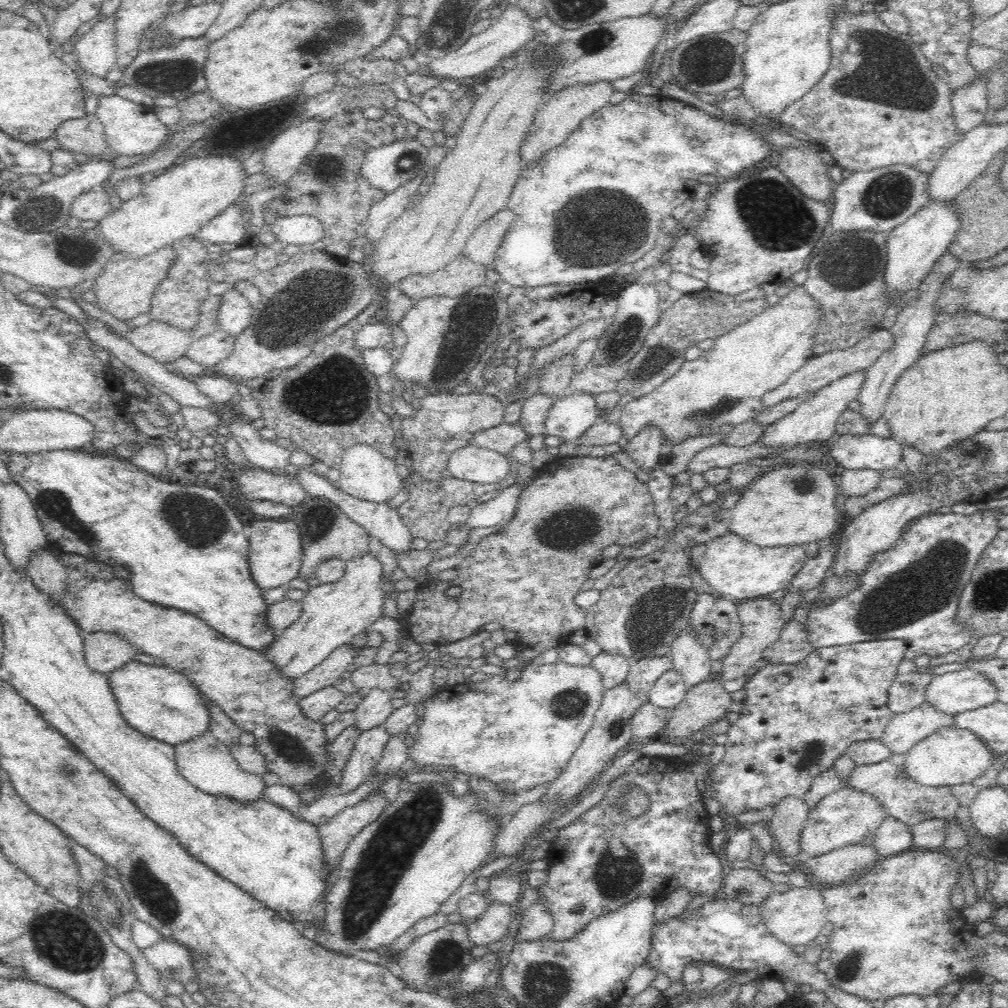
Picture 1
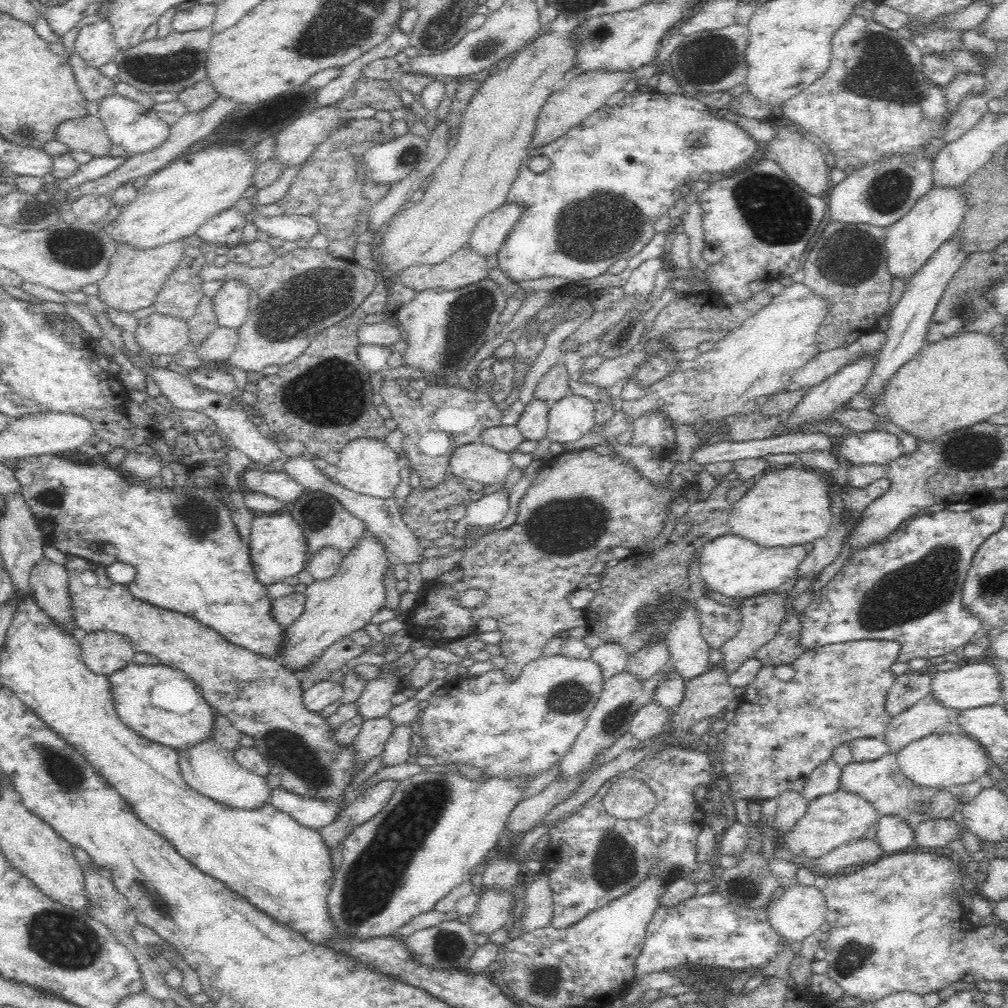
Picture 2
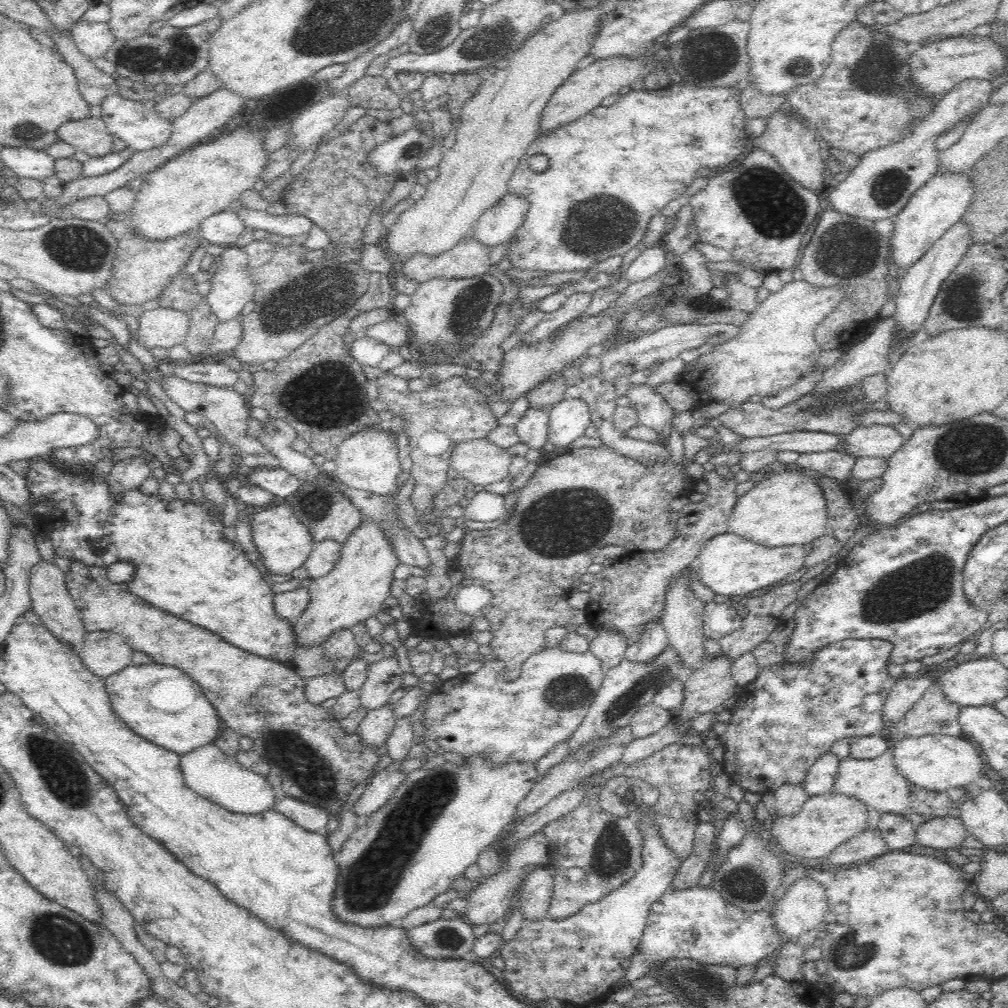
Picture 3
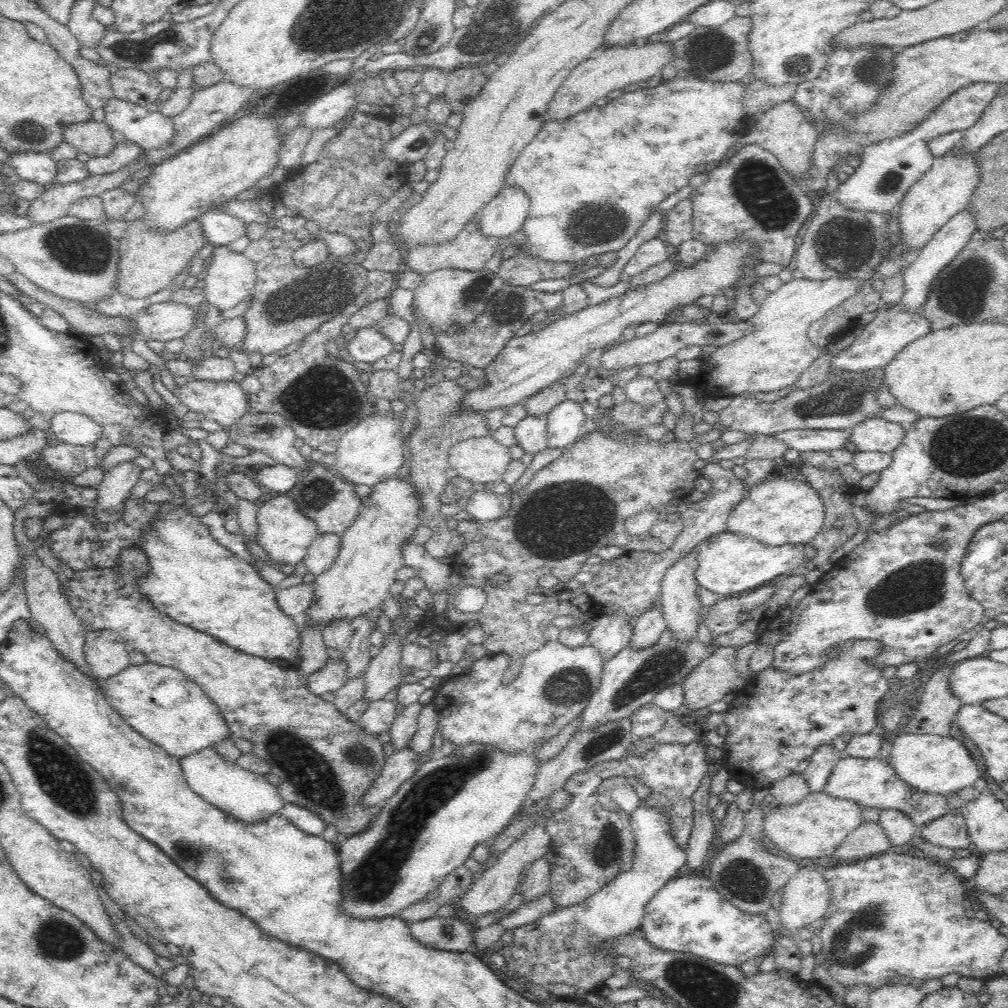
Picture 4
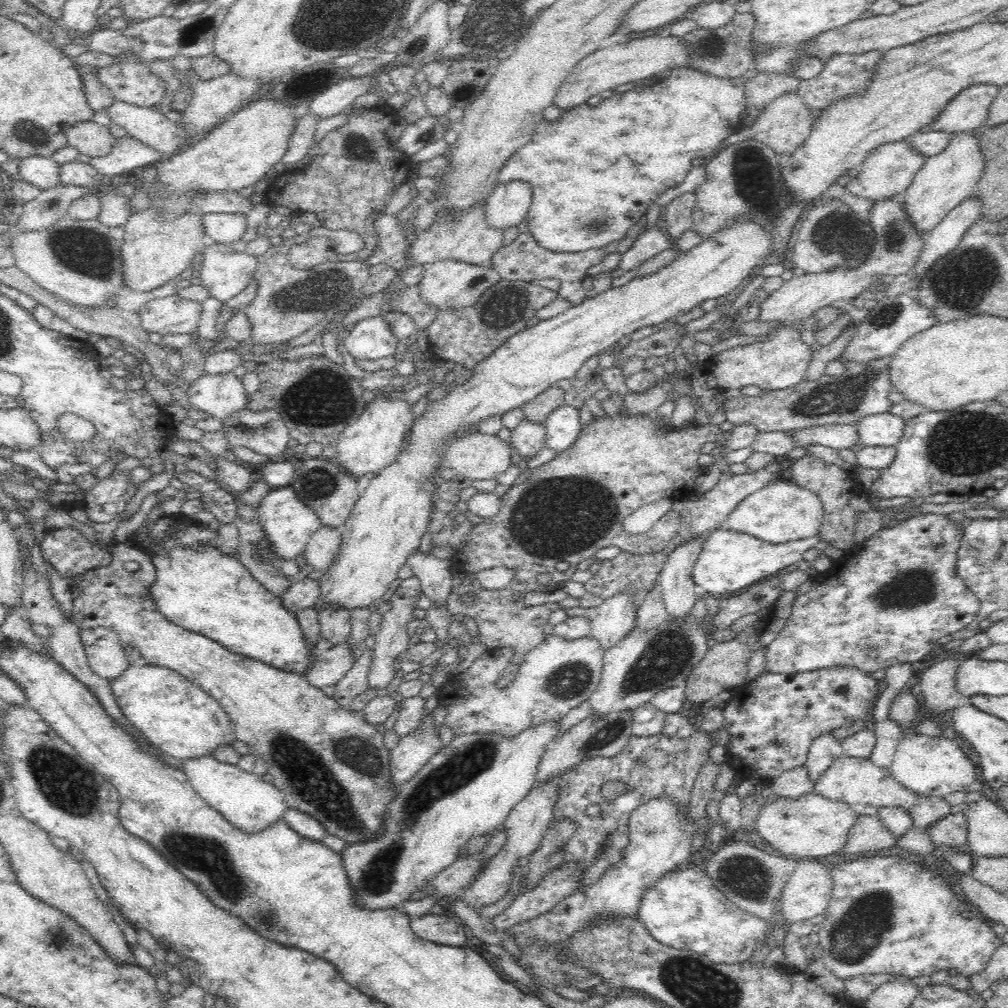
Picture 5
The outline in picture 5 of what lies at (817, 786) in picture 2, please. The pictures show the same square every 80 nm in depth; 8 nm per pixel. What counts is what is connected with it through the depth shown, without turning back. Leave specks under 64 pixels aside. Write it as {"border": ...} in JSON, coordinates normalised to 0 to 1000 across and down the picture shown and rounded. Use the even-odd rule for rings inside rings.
{"border":[[[825,727],[815,729],[808,734],[798,760],[808,780],[813,774],[813,771],[825,760],[825,757],[837,749],[836,741],[827,733]]]}

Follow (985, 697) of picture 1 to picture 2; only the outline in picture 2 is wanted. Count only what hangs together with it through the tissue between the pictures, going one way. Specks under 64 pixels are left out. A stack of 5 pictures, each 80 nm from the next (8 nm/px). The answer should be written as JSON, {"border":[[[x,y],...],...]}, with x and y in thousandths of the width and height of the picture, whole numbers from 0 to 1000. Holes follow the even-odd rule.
{"border":[[[955,657],[949,664],[929,666],[925,668],[925,672],[922,688],[938,703],[952,706],[992,696],[992,672],[990,666],[980,657],[975,659]]]}

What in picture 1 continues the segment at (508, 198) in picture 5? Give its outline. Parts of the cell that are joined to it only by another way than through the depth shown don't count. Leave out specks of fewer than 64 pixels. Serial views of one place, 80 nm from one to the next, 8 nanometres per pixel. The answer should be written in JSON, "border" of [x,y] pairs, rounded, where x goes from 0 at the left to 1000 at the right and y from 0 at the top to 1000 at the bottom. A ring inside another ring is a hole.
{"border":[[[498,208],[486,218],[482,218],[464,238],[460,246],[460,254],[476,264],[486,264],[490,260],[490,252],[498,242],[498,236],[506,226],[510,216],[507,208]]]}

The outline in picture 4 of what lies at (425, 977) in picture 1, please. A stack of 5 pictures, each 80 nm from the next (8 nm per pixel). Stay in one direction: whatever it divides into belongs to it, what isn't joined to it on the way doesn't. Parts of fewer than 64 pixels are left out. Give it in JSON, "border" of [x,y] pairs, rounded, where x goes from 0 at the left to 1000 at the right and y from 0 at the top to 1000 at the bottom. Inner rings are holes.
{"border":[[[429,910],[406,919],[409,930],[426,942],[460,946],[469,938],[469,924],[463,915],[448,910]]]}

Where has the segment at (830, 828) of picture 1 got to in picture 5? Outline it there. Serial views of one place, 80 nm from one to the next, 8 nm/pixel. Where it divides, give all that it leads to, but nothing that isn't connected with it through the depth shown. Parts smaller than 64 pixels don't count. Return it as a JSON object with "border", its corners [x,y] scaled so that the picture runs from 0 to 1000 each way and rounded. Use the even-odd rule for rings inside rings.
{"border":[[[810,786],[791,793],[766,792],[752,809],[749,823],[776,849],[789,853],[805,853],[833,846],[842,823],[853,809],[852,803],[837,795],[825,794]]]}

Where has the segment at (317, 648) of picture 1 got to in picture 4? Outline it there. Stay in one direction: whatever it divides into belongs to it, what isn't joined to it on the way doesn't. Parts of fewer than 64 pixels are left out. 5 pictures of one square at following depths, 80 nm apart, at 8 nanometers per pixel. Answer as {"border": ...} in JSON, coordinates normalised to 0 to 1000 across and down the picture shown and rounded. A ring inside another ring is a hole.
{"border":[[[392,473],[373,482],[370,486],[371,490],[367,492],[367,496],[361,502],[357,502],[353,518],[341,528],[331,560],[309,578],[312,582],[313,593],[306,603],[304,617],[297,623],[297,627],[304,622],[315,622],[318,627],[319,624],[323,624],[326,619],[333,616],[345,616],[346,618],[353,612],[363,611],[373,603],[382,602],[388,596],[387,581],[394,575],[395,564],[401,562],[397,546],[406,535],[411,534],[412,524],[417,522],[416,494],[413,493],[409,479],[404,476],[395,476]]]}

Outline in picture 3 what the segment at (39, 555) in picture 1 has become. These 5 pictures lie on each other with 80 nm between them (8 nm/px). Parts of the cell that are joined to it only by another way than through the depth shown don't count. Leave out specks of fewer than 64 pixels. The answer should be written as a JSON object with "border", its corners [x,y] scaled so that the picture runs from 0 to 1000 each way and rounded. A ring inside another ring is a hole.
{"border":[[[41,556],[32,563],[29,573],[29,585],[31,603],[34,608],[41,611],[44,621],[63,639],[68,639],[71,643],[78,644],[81,633],[85,628],[79,608],[75,603],[71,591],[68,589],[65,579],[65,567],[54,559]]]}

